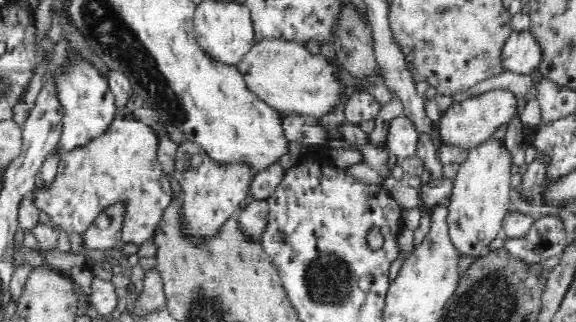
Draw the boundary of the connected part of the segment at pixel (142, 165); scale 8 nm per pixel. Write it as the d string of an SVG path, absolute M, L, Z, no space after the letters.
M121 112L103 137L60 156L55 183L50 190L42 187L36 193L36 206L52 217L51 224L64 229L68 234L73 231L81 234L110 207L121 207L124 246L128 250L137 248L154 235L157 226L162 222L164 211L172 205L170 182L161 170L158 159L163 138L161 131L137 119L134 113L127 115Z

